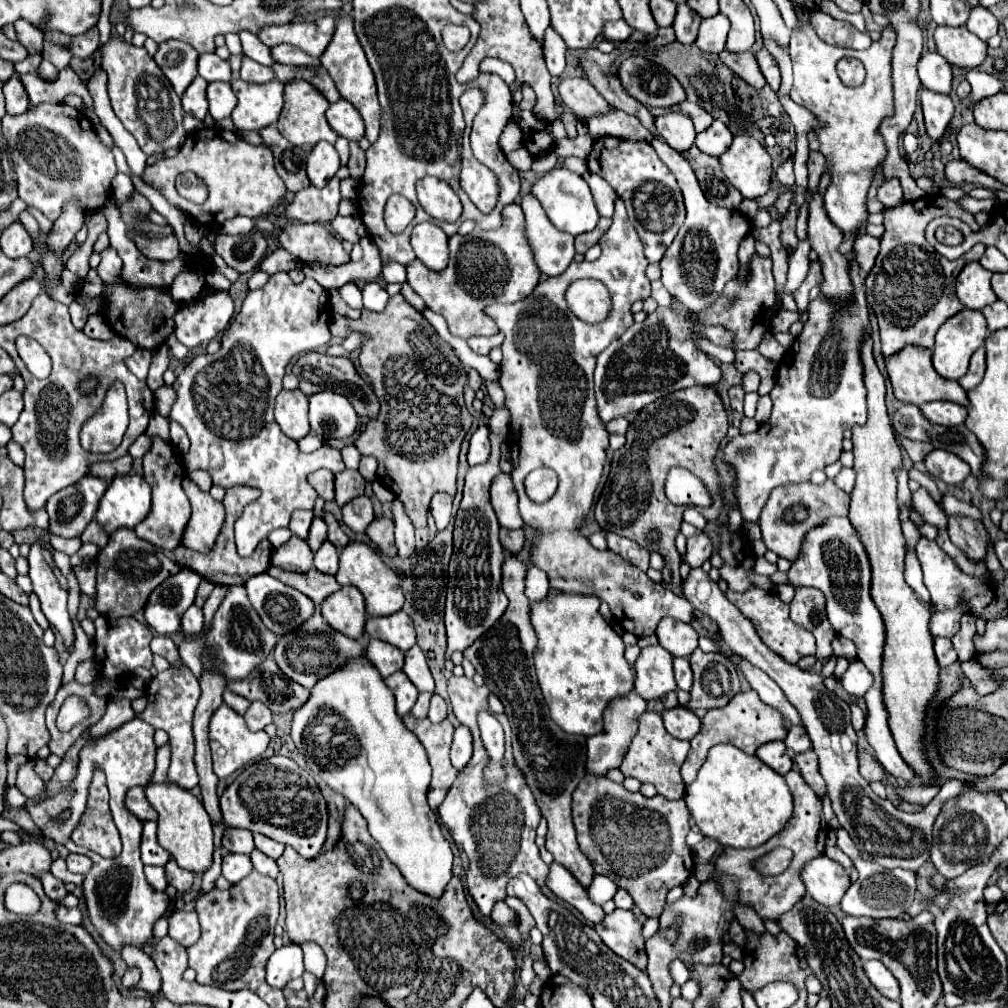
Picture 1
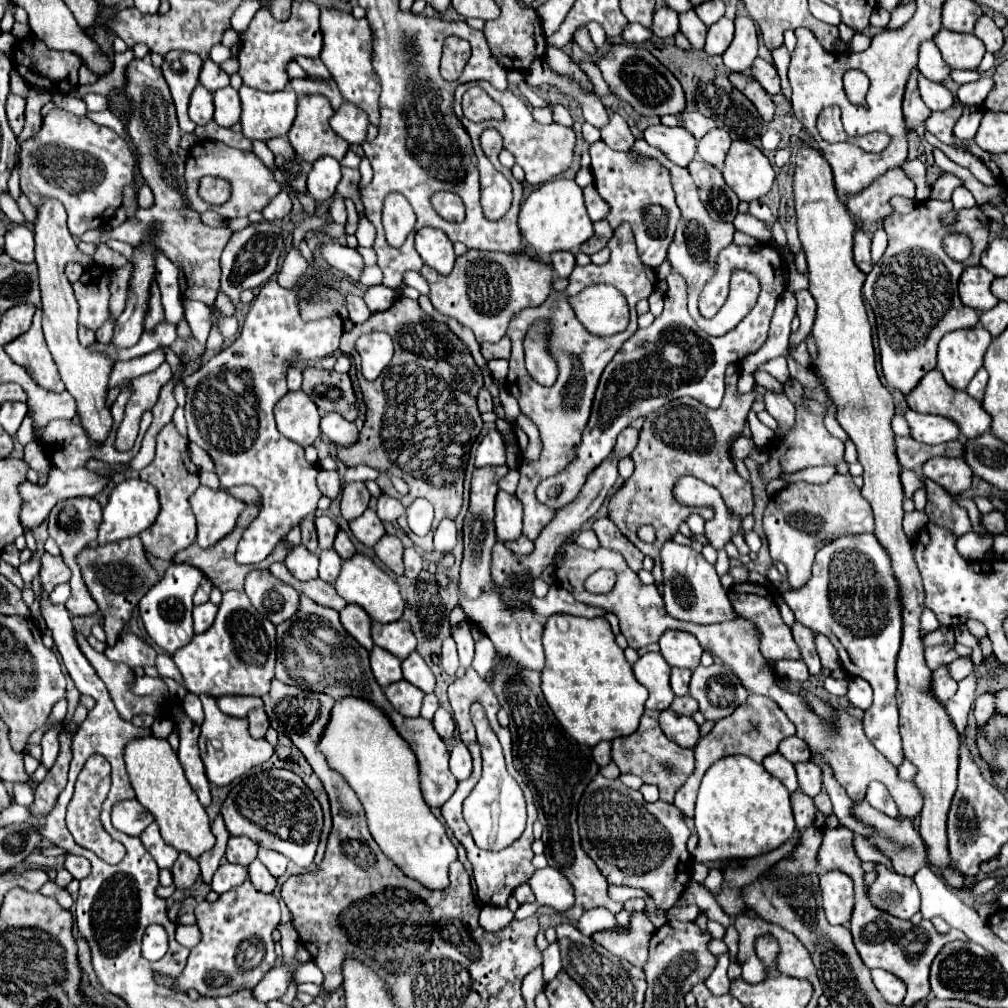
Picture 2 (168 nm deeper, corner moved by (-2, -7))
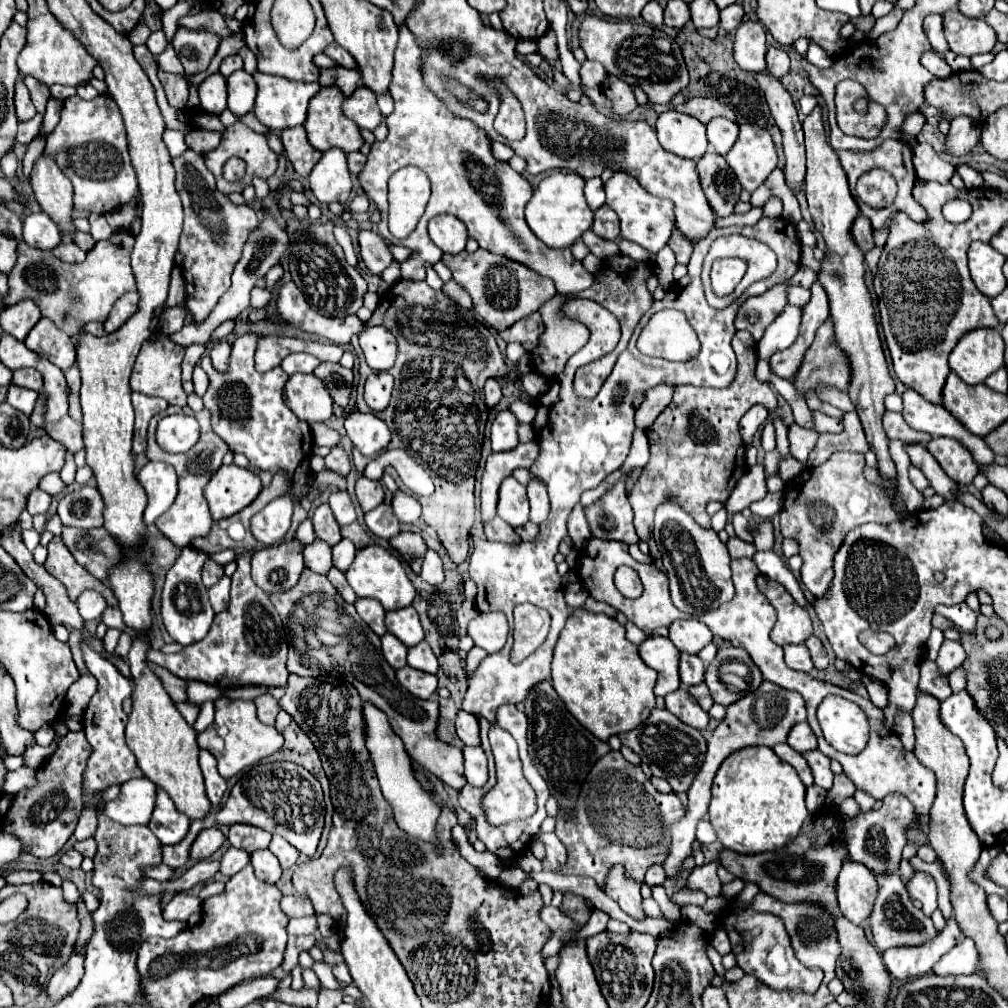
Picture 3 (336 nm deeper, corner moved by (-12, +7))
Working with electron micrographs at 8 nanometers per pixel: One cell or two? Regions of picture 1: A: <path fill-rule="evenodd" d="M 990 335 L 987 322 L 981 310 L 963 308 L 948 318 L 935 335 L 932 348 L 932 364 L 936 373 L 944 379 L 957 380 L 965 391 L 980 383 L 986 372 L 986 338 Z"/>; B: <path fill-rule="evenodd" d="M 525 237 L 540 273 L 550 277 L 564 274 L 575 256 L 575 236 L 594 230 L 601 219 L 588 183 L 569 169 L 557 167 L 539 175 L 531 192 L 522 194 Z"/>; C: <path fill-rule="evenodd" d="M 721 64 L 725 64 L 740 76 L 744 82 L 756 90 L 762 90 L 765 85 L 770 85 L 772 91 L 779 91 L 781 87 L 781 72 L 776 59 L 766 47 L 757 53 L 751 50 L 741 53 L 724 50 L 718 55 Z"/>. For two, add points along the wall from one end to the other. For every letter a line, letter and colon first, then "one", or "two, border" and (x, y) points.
A: two, border (983, 345), (971, 355), (966, 372), (956, 379)
B: two, border (531, 191), (541, 204), (547, 218), (558, 229), (569, 232), (574, 236)
C: two, border (755, 53), (754, 56), (758, 68), (767, 84)

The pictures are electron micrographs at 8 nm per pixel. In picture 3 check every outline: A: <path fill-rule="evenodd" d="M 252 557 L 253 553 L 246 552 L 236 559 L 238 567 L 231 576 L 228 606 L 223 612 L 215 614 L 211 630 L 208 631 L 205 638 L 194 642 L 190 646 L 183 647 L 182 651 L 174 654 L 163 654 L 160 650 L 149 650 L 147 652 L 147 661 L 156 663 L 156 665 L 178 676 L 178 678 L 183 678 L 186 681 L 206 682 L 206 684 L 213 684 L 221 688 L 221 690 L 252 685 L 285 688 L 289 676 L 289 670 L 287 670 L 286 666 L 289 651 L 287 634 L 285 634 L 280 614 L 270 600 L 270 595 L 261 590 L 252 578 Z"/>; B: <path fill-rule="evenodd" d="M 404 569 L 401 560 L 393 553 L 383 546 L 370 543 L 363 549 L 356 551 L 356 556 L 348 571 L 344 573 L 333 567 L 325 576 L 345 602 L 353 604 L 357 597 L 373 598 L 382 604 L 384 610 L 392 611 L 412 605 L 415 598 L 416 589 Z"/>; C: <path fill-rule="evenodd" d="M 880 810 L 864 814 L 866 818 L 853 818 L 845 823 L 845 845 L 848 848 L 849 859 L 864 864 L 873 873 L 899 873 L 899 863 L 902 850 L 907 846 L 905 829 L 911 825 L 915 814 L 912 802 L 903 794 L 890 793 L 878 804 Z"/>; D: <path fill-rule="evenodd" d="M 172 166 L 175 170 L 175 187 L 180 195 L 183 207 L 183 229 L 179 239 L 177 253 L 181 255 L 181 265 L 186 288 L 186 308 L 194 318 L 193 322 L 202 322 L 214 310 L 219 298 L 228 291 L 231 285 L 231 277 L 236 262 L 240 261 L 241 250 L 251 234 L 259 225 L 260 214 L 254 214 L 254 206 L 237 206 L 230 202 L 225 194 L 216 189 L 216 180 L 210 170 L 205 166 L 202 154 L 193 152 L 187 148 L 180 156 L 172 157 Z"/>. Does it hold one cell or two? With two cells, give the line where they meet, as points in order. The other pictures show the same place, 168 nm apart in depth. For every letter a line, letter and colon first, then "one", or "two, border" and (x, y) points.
A: one
B: two, border (345, 573), (344, 576), (347, 583), (357, 596)
C: one
D: one

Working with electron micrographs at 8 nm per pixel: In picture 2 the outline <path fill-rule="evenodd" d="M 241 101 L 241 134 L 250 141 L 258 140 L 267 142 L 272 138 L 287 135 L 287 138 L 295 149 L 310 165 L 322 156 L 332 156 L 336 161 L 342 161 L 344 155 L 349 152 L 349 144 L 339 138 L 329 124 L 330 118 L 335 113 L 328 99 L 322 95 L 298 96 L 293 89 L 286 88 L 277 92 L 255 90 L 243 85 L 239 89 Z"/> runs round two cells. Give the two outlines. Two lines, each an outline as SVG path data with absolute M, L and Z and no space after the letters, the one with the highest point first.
M243 85L239 89L241 134L244 134L250 141L258 140L264 142L287 135L296 119L298 97L296 91L289 88L281 92L266 92Z
M302 95L298 97L296 119L294 120L287 138L295 149L310 165L322 156L332 156L336 161L342 161L344 155L349 152L349 144L339 138L329 124L330 118L335 111L328 99L322 95Z

